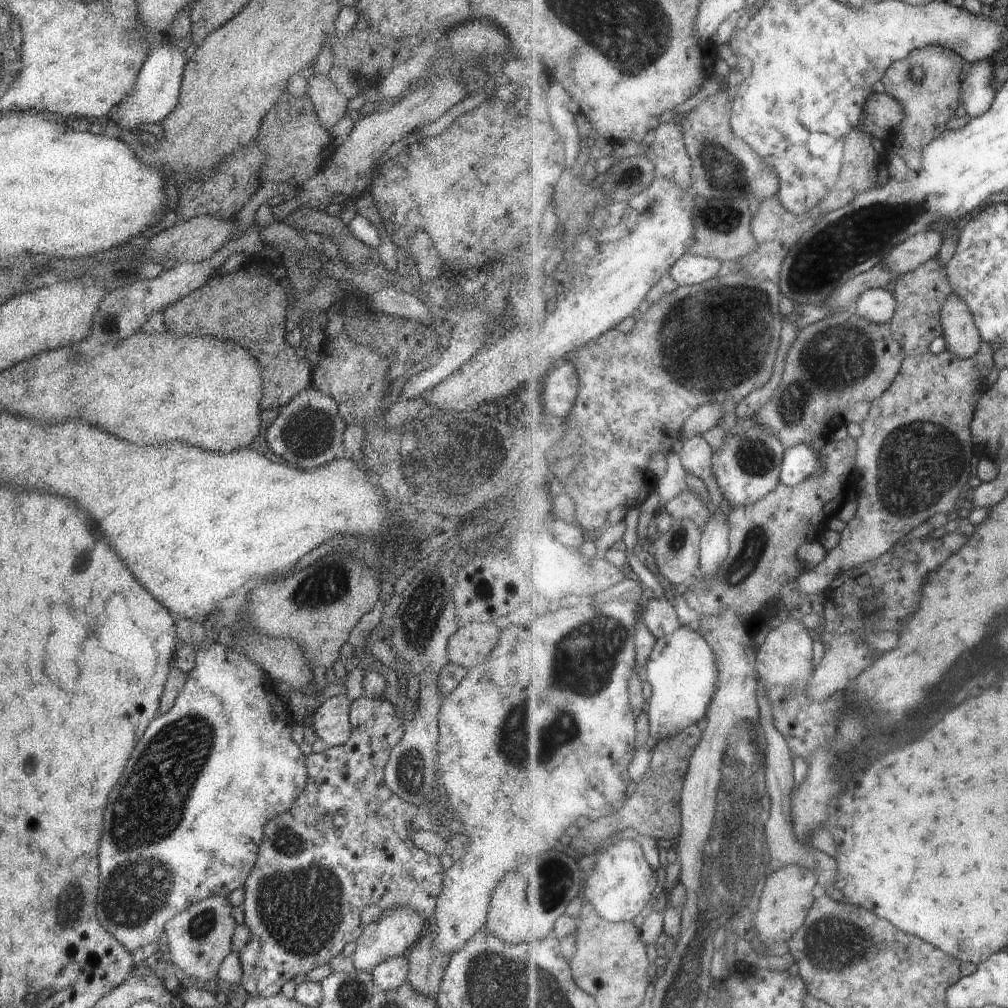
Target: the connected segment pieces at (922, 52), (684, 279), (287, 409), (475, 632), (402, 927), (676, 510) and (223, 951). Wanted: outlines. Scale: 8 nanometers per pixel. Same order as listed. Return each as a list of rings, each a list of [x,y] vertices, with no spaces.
[[[931,47],[920,49],[912,53],[907,59],[898,61],[891,67],[883,78],[886,92],[895,96],[904,107],[907,117],[902,124],[900,134],[892,134],[892,138],[886,142],[888,148],[892,148],[896,154],[903,156],[908,160],[909,168],[914,172],[921,173],[925,169],[925,148],[935,140],[944,137],[954,126],[954,118],[958,118],[958,109],[961,108],[963,101],[963,78],[968,61],[958,52],[946,47]]]
[[[690,252],[674,265],[670,276],[676,278],[680,284],[704,285],[718,277],[722,264],[720,259]]]
[[[308,388],[293,398],[290,404],[280,408],[276,419],[264,428],[263,436],[266,436],[266,444],[274,454],[282,456],[295,467],[308,471],[326,465],[334,458],[340,458],[342,432],[344,422],[338,416],[336,402],[325,394],[320,394],[318,389]]]
[[[468,621],[449,638],[448,658],[462,668],[482,664],[498,644],[499,636],[500,629],[493,623]]]
[[[404,905],[401,907],[392,907],[384,909],[383,914],[377,921],[368,925],[363,925],[363,931],[357,938],[357,949],[351,956],[353,965],[356,969],[370,972],[370,968],[384,962],[387,958],[403,956],[404,952],[414,945],[414,942],[420,937],[422,928],[428,922],[421,917],[421,914],[414,910],[414,907]]]
[[[686,491],[678,498],[666,503],[667,512],[676,519],[692,519],[703,531],[710,524],[711,512],[708,504],[692,492]]]
[[[210,895],[200,902],[191,904],[166,922],[166,944],[170,946],[170,960],[188,977],[197,978],[202,983],[211,982],[217,977],[222,960],[233,951],[232,937],[238,924],[231,912],[232,906],[228,902],[228,897]]]

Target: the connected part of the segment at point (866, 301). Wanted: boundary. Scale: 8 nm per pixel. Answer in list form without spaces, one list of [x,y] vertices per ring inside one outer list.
[[[893,288],[867,290],[859,297],[856,312],[872,322],[890,322],[897,315],[899,302]]]

